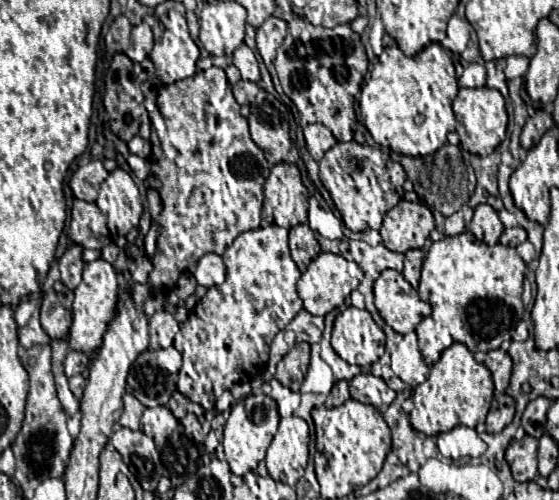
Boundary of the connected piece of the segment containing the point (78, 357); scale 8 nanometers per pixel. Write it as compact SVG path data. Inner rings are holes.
M71 350L67 360L65 360L65 374L67 376L75 376L75 374L83 374L89 366L89 356L85 352L75 352Z

